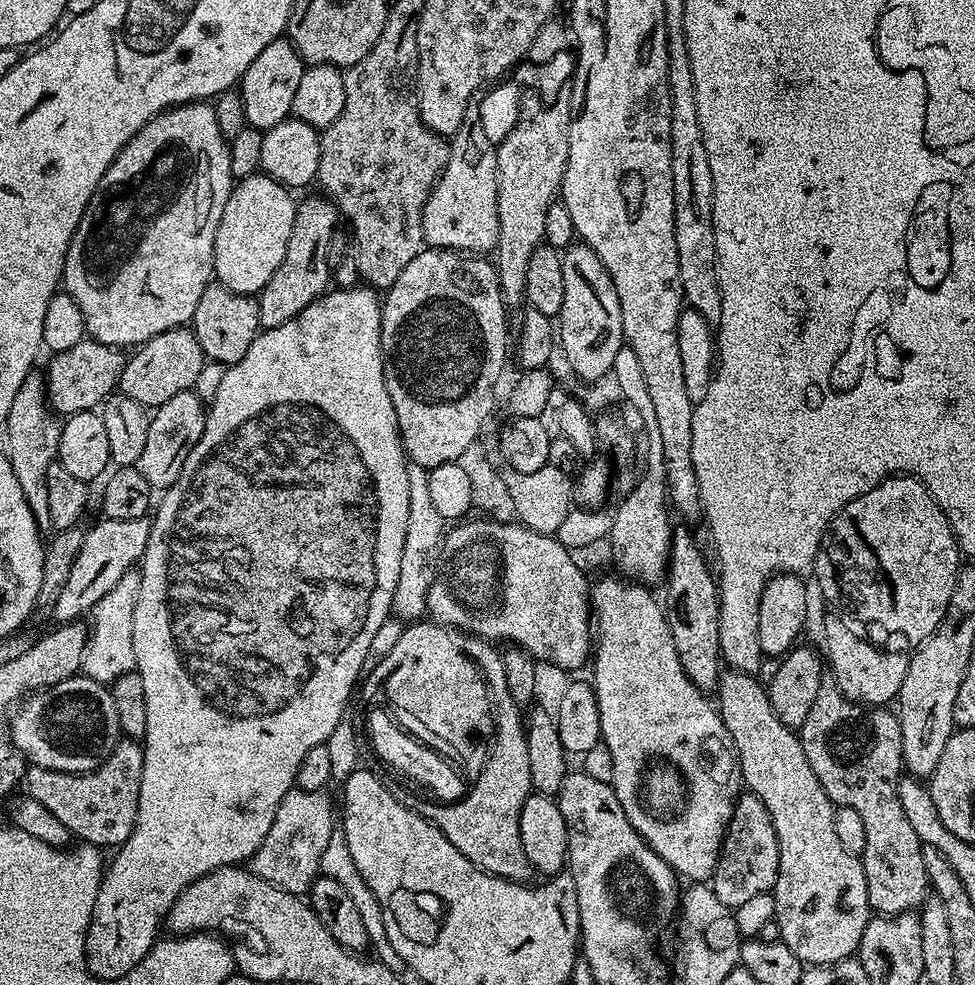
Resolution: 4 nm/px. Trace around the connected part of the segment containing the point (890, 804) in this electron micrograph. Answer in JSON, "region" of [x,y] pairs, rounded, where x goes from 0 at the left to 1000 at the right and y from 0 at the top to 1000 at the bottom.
{"region":[[[849,688],[839,701],[839,709],[835,717],[831,717],[831,725],[827,725],[827,733],[823,733],[818,746],[823,761],[839,794],[847,802],[849,811],[863,820],[880,822],[884,836],[888,839],[888,859],[884,866],[884,876],[888,887],[891,923],[905,930],[920,930],[923,926],[943,923],[954,909],[954,889],[952,893],[952,877],[948,874],[949,862],[942,847],[937,847],[937,839],[933,839],[932,832],[929,831],[929,822],[925,822],[921,806],[923,789],[928,783],[922,726],[911,717],[878,715],[862,703],[856,690]]]}

